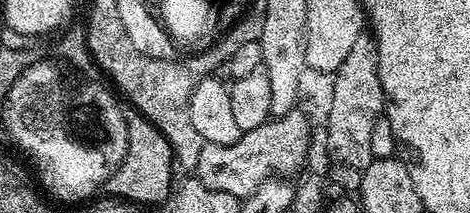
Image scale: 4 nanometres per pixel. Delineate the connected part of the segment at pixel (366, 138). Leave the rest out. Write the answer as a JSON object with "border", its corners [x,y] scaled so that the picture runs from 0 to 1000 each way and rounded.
{"border":[[[772,146],[751,197],[743,230],[743,258],[726,291],[726,310],[713,333],[709,385],[709,451],[694,493],[696,526],[696,751],[704,765],[702,859],[713,859],[721,892],[762,892],[768,873],[768,836],[777,836],[777,798],[785,798],[794,746],[794,704],[787,700],[789,634],[794,629],[794,573],[809,559],[819,526],[819,455],[811,366],[806,362],[806,263],[798,244],[798,174],[787,146]]]}

